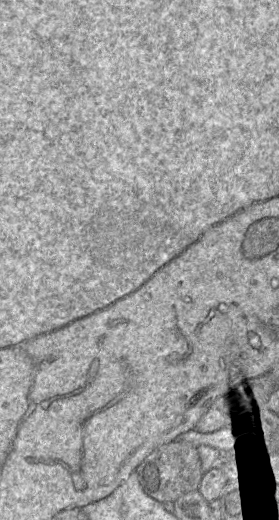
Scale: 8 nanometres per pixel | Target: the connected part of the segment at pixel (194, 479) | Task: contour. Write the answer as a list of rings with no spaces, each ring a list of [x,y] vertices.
[[[174,440],[150,453],[135,469],[143,491],[160,503],[174,503],[181,496],[198,490],[203,478],[197,448],[190,443]]]

